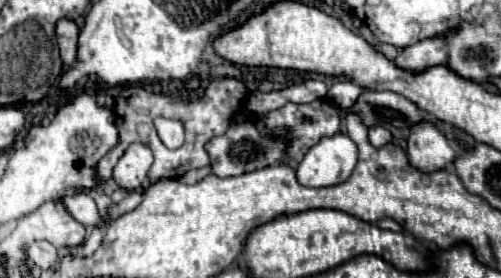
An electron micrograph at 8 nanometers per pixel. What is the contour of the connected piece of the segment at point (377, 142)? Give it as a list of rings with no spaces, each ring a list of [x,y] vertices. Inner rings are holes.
[[[372,126],[368,130],[368,138],[370,138],[372,146],[380,148],[380,146],[384,146],[384,144],[388,144],[392,140],[392,134],[386,128],[382,128],[382,126]]]

